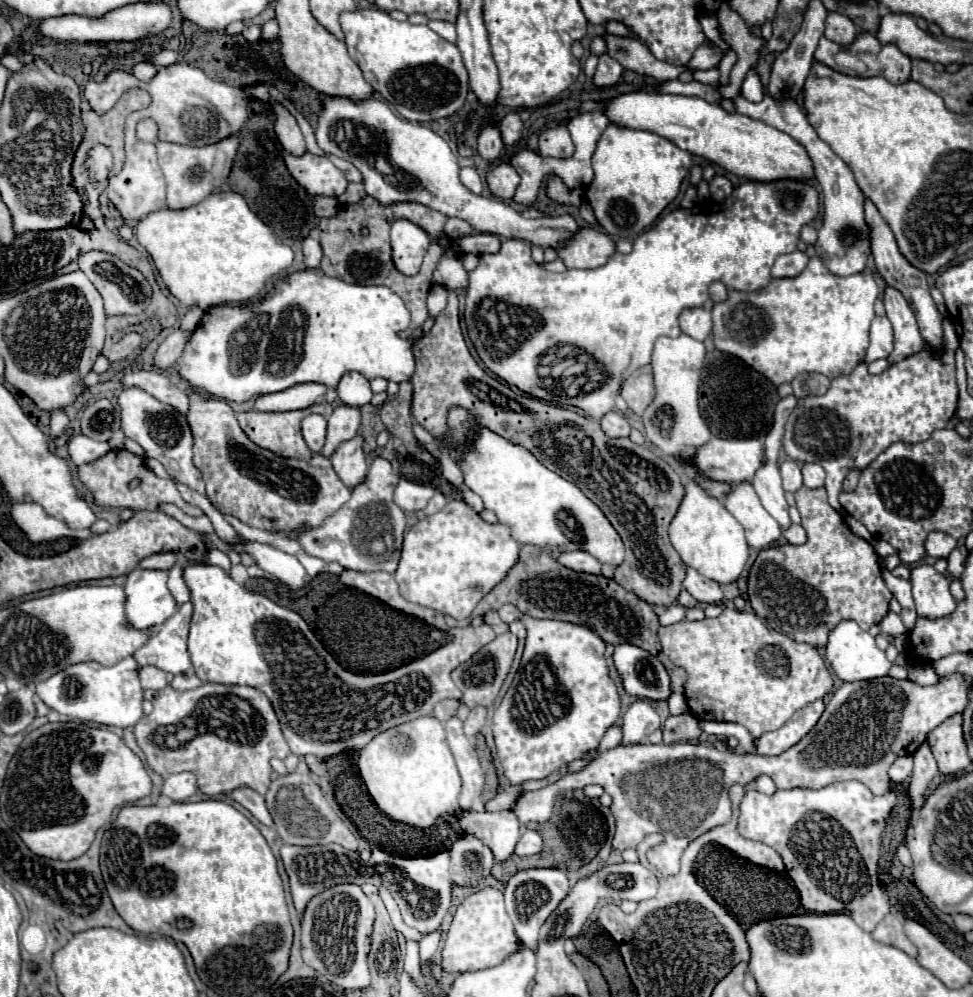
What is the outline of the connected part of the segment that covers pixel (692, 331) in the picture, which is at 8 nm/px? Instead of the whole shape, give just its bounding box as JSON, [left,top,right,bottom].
[680,308,712,340]

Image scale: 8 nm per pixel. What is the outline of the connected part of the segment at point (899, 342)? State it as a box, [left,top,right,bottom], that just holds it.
[884,288,924,364]

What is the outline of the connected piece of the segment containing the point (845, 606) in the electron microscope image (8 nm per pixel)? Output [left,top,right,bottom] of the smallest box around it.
[748,486,890,648]

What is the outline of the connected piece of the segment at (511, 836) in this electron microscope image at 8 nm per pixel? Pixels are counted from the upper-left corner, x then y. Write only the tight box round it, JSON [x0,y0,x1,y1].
[460,812,520,860]

